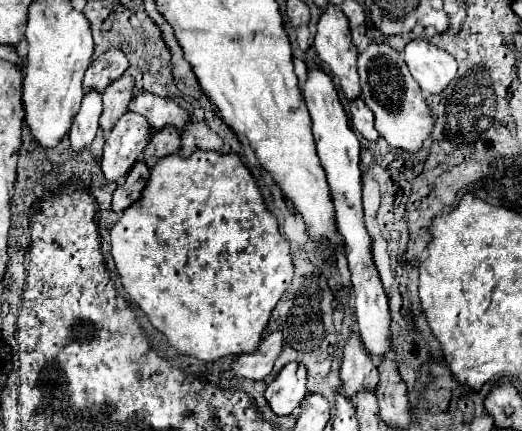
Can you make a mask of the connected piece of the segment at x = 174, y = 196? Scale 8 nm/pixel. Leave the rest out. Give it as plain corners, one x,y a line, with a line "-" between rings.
193,152
187,158
181,158
179,154
173,156
165,156
161,158
161,162
155,164
155,168
151,170
151,178
143,190
143,196
139,202
135,202
133,206
129,206
121,220
113,226
111,230
111,254
115,258
115,266
117,272
121,276
121,284
125,288
125,292
139,304
139,308
149,316
151,324
163,332
169,340
169,344
187,356
193,356
197,360
203,362
213,362
225,356
235,356
235,354
247,354
257,350
263,330
267,328
269,316
275,308
275,304
279,302
279,298
283,296
283,292
287,290
287,286
291,284
293,278
293,264
291,264
291,254
289,254
289,242
279,234
279,224
277,218
265,208
263,198
259,188
255,186
253,176
249,174
249,170
243,166
243,162
239,160
237,154
219,154
219,152

